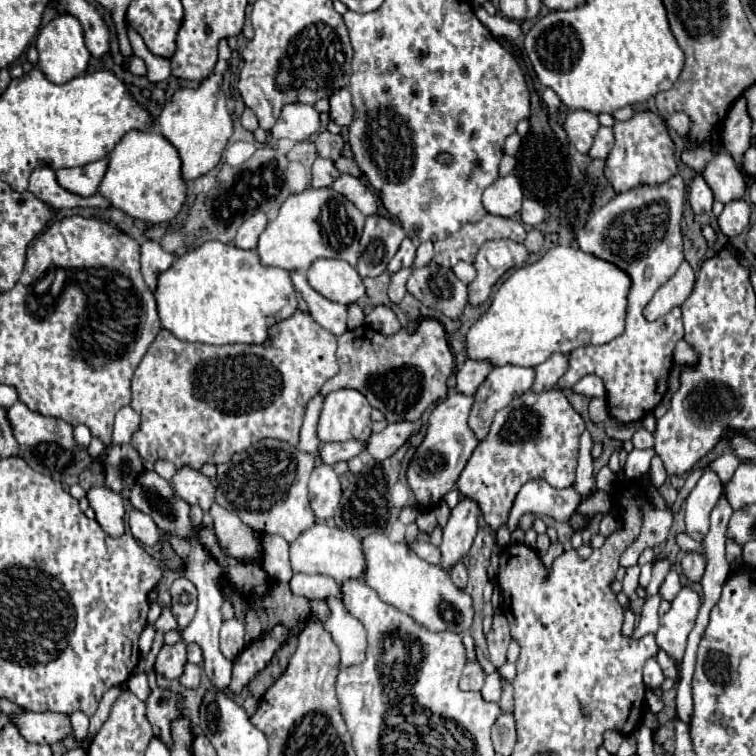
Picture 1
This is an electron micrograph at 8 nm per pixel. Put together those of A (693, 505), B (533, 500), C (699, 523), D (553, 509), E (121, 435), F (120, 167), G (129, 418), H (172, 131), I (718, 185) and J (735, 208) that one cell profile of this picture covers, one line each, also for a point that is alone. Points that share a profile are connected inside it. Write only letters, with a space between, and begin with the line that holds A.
A C
B D
E G
F
H
I
J

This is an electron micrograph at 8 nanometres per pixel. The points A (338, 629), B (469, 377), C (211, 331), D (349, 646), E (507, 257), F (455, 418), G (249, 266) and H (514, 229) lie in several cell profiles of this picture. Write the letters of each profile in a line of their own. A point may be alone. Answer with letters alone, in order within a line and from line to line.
A D
B
C G
E
F
H

